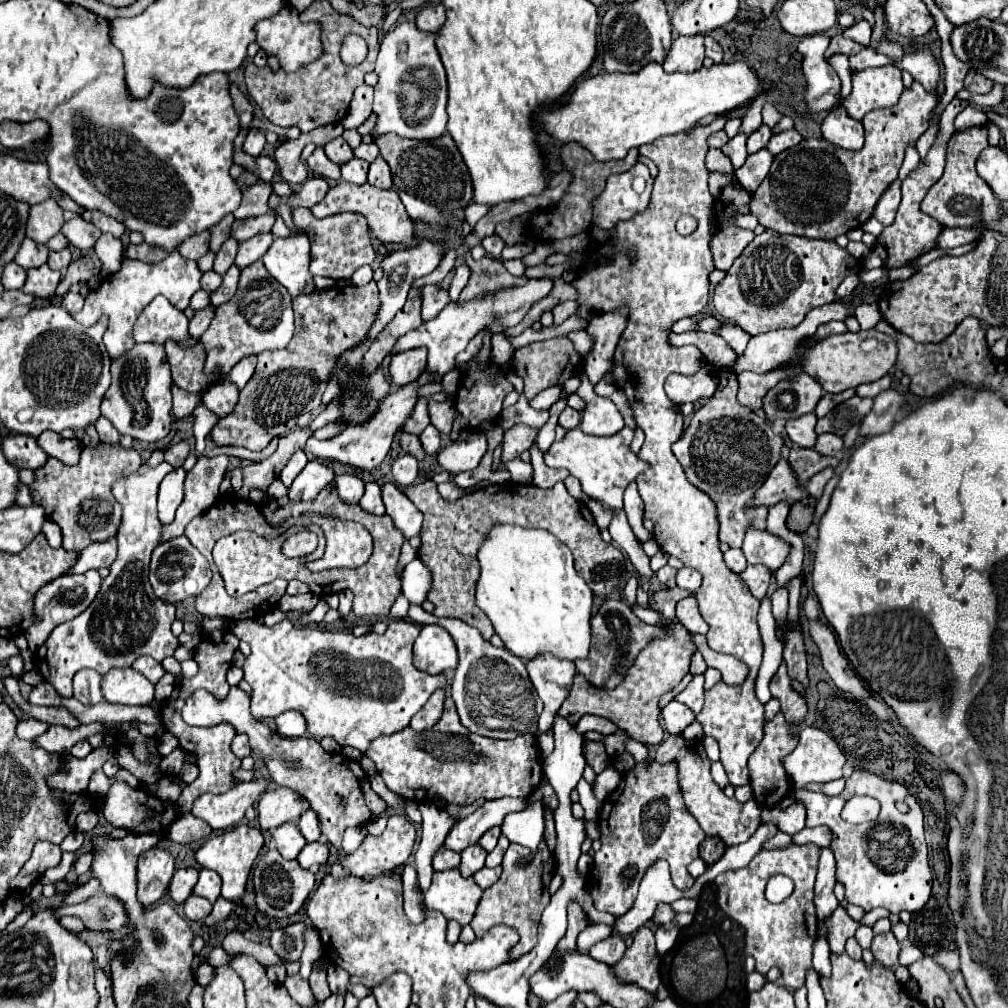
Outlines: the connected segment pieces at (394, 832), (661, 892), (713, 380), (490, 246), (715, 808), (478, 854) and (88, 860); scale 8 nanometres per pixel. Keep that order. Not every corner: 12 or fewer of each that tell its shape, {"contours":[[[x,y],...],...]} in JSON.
{"contours":[[[401,814],[363,840],[341,866],[375,878],[405,864],[417,832]],[[653,862],[641,878],[635,906],[615,918],[613,934],[633,934],[657,904],[683,894],[669,864]],[[712,368],[691,378],[669,376],[667,396],[675,402],[711,398],[717,385]],[[497,234],[483,240],[485,248],[493,258],[501,260],[505,248]],[[669,736],[659,764],[675,762],[687,810],[725,846],[761,824],[755,800],[727,798],[701,744]],[[479,844],[461,852],[463,878],[485,866],[487,852]],[[93,851],[77,858],[74,869],[78,875],[91,868]]]}

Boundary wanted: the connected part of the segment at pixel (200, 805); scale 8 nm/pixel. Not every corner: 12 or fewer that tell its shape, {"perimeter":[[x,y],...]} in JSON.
{"perimeter":[[265,780],[241,782],[225,794],[203,794],[193,816],[215,830],[243,820]]}

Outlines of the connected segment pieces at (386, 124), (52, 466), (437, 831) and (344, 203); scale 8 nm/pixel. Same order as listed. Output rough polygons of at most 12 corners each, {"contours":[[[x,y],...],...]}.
{"contours":[[[401,22],[381,40],[375,134],[445,134],[437,34]],[[83,448],[77,466],[57,458],[31,490],[61,526],[65,550],[115,538],[119,478],[137,450]],[[433,802],[419,804],[423,834],[415,852],[421,890],[433,876],[431,858],[455,818]],[[339,182],[311,210],[359,212],[383,244],[415,244],[399,194]]]}

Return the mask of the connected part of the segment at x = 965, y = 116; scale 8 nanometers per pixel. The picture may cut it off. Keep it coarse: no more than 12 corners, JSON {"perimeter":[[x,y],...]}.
{"perimeter":[[973,106],[959,112],[955,130],[967,130],[971,126],[985,126],[987,116]]}

